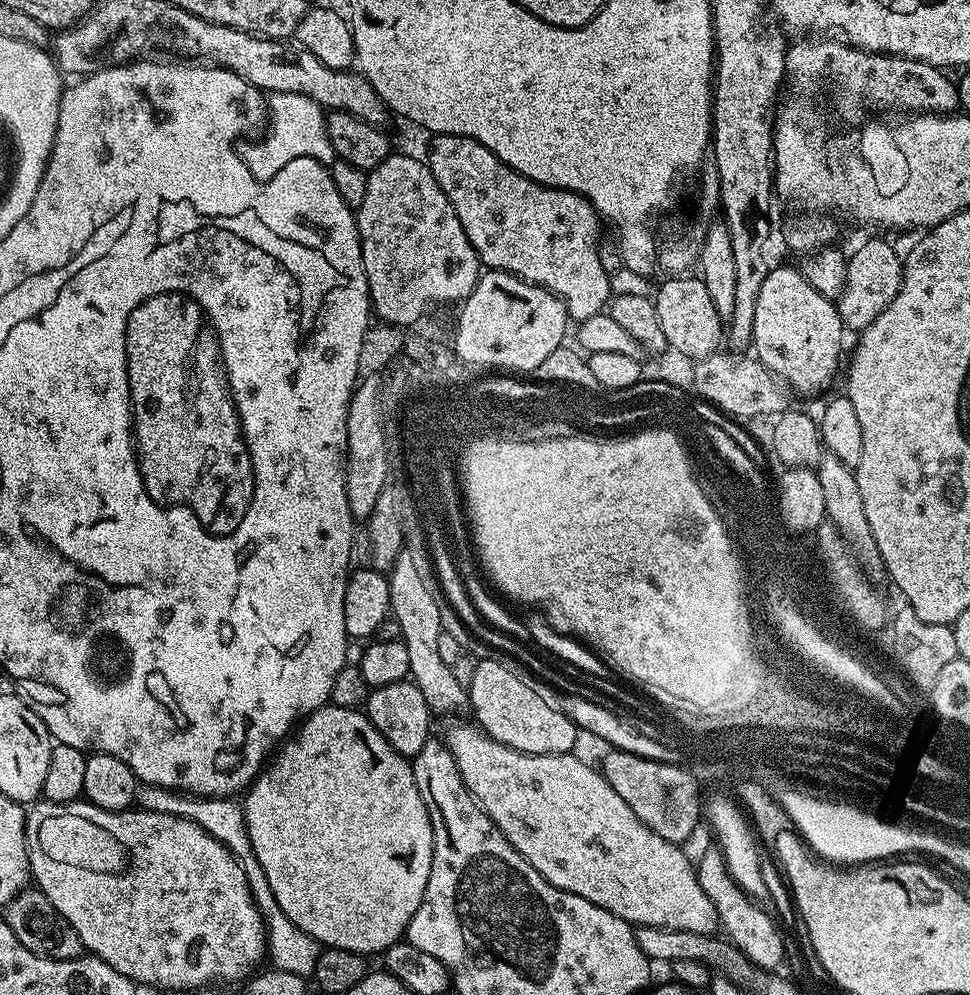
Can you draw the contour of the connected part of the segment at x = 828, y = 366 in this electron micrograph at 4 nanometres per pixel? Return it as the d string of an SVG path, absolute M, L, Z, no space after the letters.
M776 266L770 274L766 274L766 282L762 282L762 290L758 293L758 307L754 310L752 348L756 359L764 363L778 378L782 378L793 393L802 392L806 396L812 396L831 382L832 375L840 364L840 347L844 344L844 336L846 337L846 329L835 303L818 294L818 290L814 290L810 282L806 282L799 267Z

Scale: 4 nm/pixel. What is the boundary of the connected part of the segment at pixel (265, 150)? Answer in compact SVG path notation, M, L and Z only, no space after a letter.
M290 92L271 93L272 121L268 124L268 133L261 138L260 144L248 144L242 148L244 165L254 174L256 180L269 180L282 170L282 166L290 166L298 158L314 158L318 163L330 166L338 158L334 146L330 142L328 122L325 109L318 102L306 98L306 94Z

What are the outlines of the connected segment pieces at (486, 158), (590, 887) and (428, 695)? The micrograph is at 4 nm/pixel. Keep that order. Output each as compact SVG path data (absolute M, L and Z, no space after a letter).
M433 135L429 140L428 169L442 186L450 206L454 206L454 214L458 214L458 222L462 222L462 230L466 230L466 238L470 238L470 246L480 255L485 269L521 276L526 282L553 292L567 306L569 321L579 322L605 311L613 293L609 274L599 261L602 217L591 202L576 192L551 188L518 174L486 150L482 142L469 136Z
M464 718L453 719L456 721L442 733L442 739L450 754L454 754L466 790L502 832L506 842L510 842L546 882L570 894L578 894L578 898L586 898L586 902L594 902L594 906L602 906L602 910L610 910L610 914L633 926L690 930L694 934L717 931L720 919L710 898L706 898L702 886L698 886L693 861L688 861L685 849L658 838L654 830L645 826L634 810L622 802L618 790L606 782L603 772L593 765L592 769L576 754L535 756L508 748L487 736L475 723L467 724L460 719Z
M406 551L401 552L400 556L394 562L394 566L387 573L388 585L390 586L390 609L391 619L398 622L400 627L400 639L404 641L406 646L406 654L410 657L409 677L413 684L418 686L418 690L422 690L422 698L426 698L426 706L434 714L440 712L456 712L452 714L460 714L460 712L469 707L468 689L463 688L457 679L454 678L454 670L451 664L442 662L442 657L438 655L438 634L440 633L439 616L437 611L437 603L434 598L423 586L418 575L414 562L410 562L410 554Z

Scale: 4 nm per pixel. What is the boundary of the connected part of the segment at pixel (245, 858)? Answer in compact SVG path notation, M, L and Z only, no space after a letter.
M146 784L137 787L135 803L145 812L157 812L158 814L170 814L178 818L187 818L190 822L202 826L202 830L206 830L206 834L210 834L215 840L225 844L231 850L232 857L240 863L246 876L248 889L252 892L254 902L264 919L264 926L268 930L268 951L266 956L270 961L271 967L278 970L286 970L289 974L298 974L305 978L311 977L322 951L321 945L316 943L316 939L313 936L306 934L298 926L294 926L294 922L290 922L290 918L286 918L286 914L282 914L282 906L278 906L278 902L270 890L270 882L266 882L266 874L262 874L262 866L258 866L258 858L254 858L254 850L250 846L250 838L248 837L246 822L244 821L244 810L239 799L226 796L189 796L182 792L174 792L170 788L159 788L153 784Z

